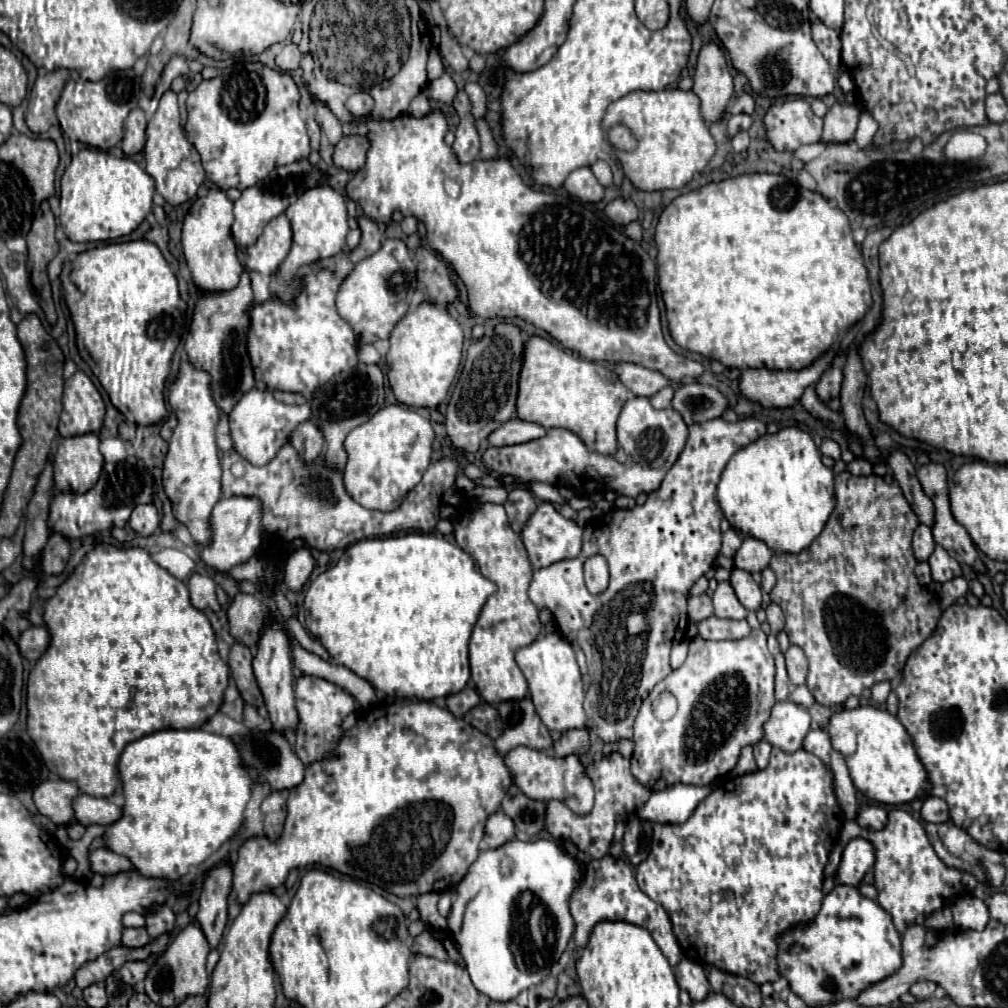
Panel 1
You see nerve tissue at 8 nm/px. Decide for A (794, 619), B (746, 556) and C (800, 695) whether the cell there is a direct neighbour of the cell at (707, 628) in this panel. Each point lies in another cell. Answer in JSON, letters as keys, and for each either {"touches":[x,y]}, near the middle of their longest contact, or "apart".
{"A":"apart","B":"apart","C":"apart"}

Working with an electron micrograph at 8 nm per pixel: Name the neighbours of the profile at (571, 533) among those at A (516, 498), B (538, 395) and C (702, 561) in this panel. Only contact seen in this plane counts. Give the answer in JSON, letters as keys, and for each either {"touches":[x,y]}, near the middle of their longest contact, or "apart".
{"A":{"touches":[527,519]},"B":"apart","C":{"touches":[566,558]}}

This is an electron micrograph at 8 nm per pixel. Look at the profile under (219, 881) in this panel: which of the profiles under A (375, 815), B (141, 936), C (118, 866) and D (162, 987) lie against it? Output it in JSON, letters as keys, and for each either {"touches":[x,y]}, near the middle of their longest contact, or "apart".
{"A":{"touches":[231,883]},"B":"apart","C":"apart","D":{"touches":[202,933]}}

